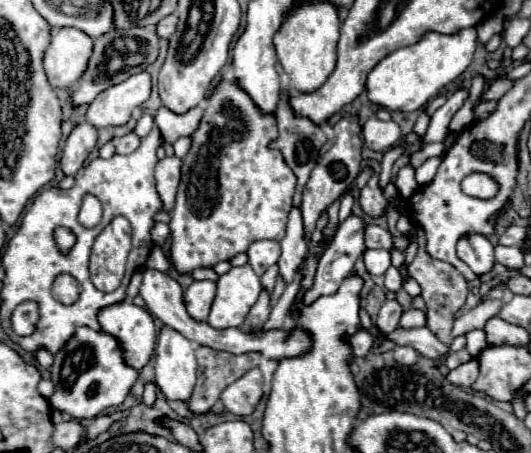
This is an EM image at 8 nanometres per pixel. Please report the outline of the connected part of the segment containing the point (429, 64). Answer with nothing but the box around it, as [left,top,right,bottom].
[365,28,477,112]

